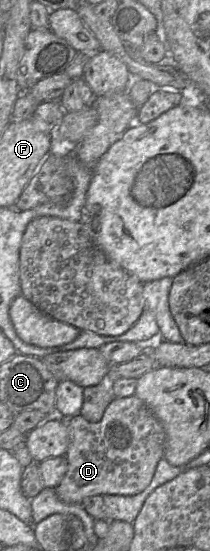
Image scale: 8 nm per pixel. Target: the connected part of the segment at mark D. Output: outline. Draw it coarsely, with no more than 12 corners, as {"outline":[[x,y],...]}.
{"outline":[[135,395],[67,419],[68,504],[136,495],[164,428]]}

